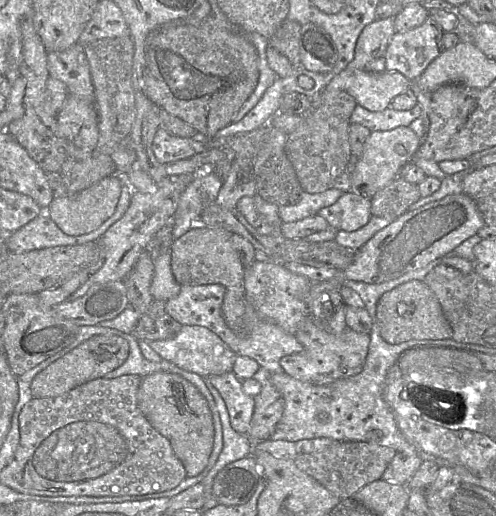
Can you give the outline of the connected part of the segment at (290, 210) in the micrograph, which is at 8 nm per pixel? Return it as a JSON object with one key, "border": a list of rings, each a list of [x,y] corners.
{"border":[[[335,188],[321,193],[303,191],[297,203],[278,206],[279,217],[283,222],[293,222],[317,215],[320,209],[334,204],[342,194],[342,191]]]}

